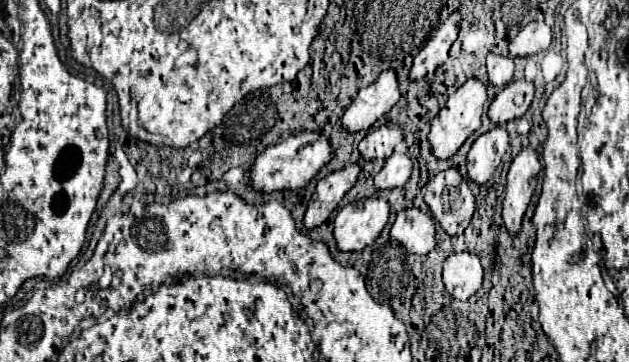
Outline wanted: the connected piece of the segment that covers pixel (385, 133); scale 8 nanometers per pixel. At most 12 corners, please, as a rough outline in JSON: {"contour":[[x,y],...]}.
{"contour":[[397,124],[369,130],[357,150],[365,160],[385,160],[403,140]]}

